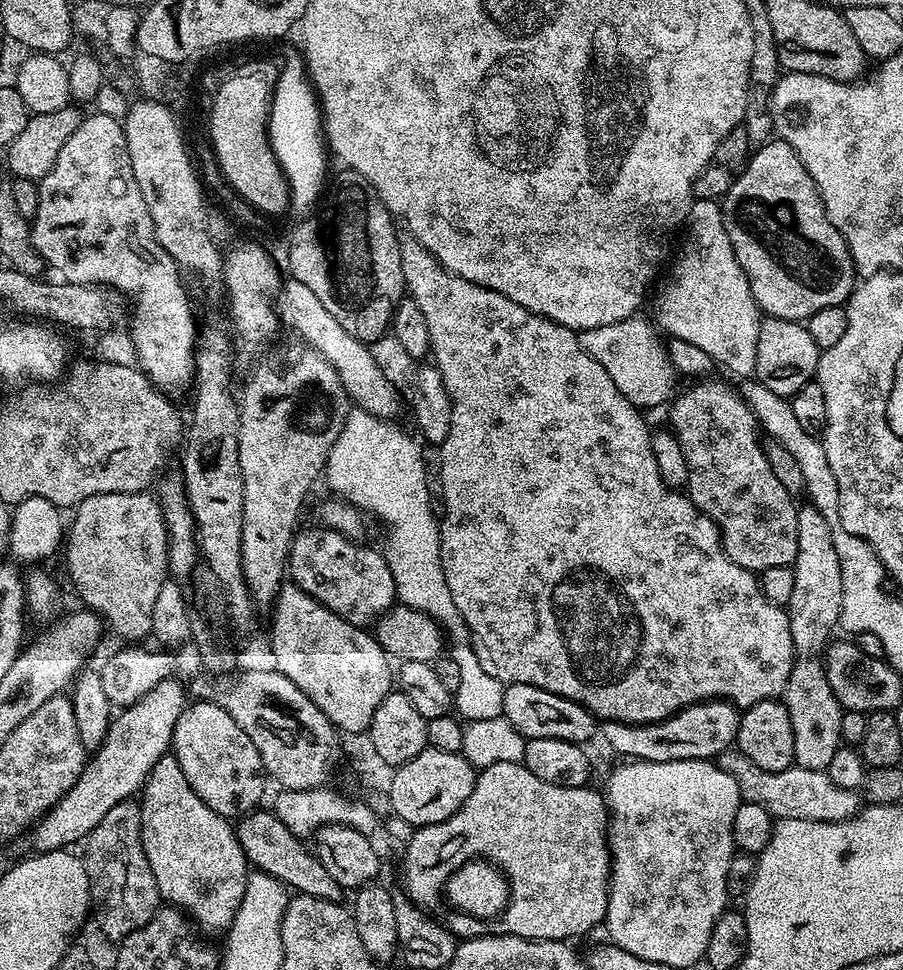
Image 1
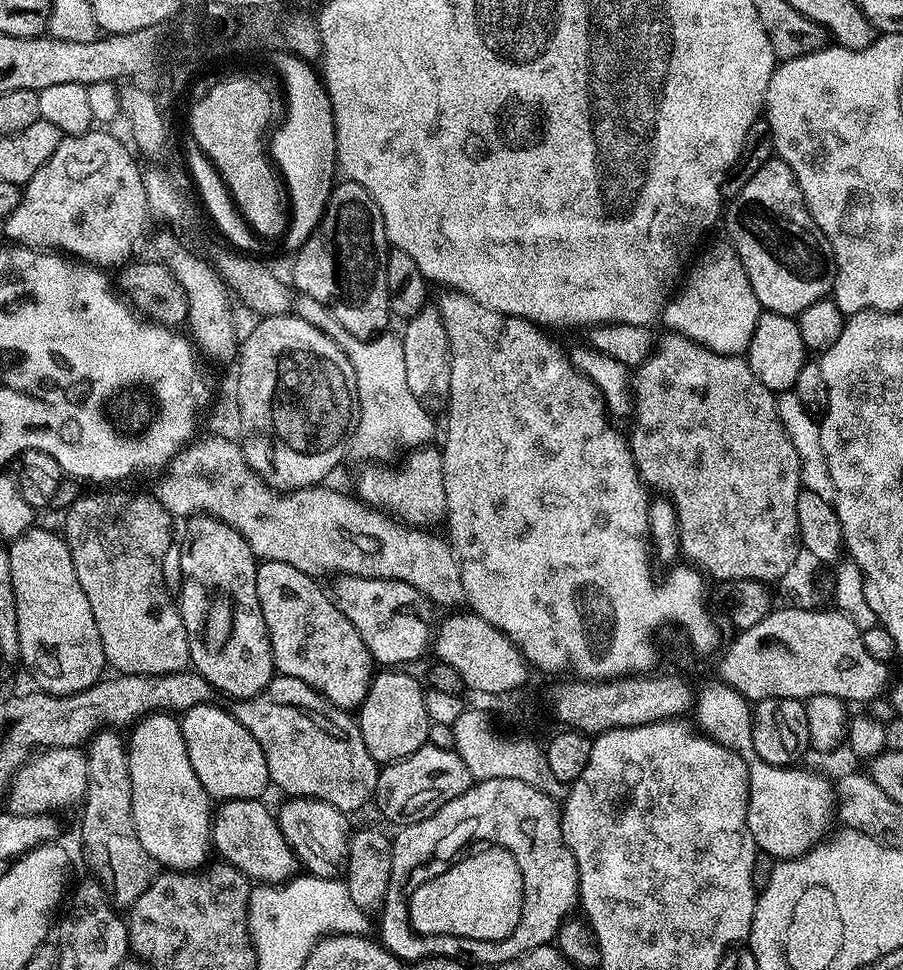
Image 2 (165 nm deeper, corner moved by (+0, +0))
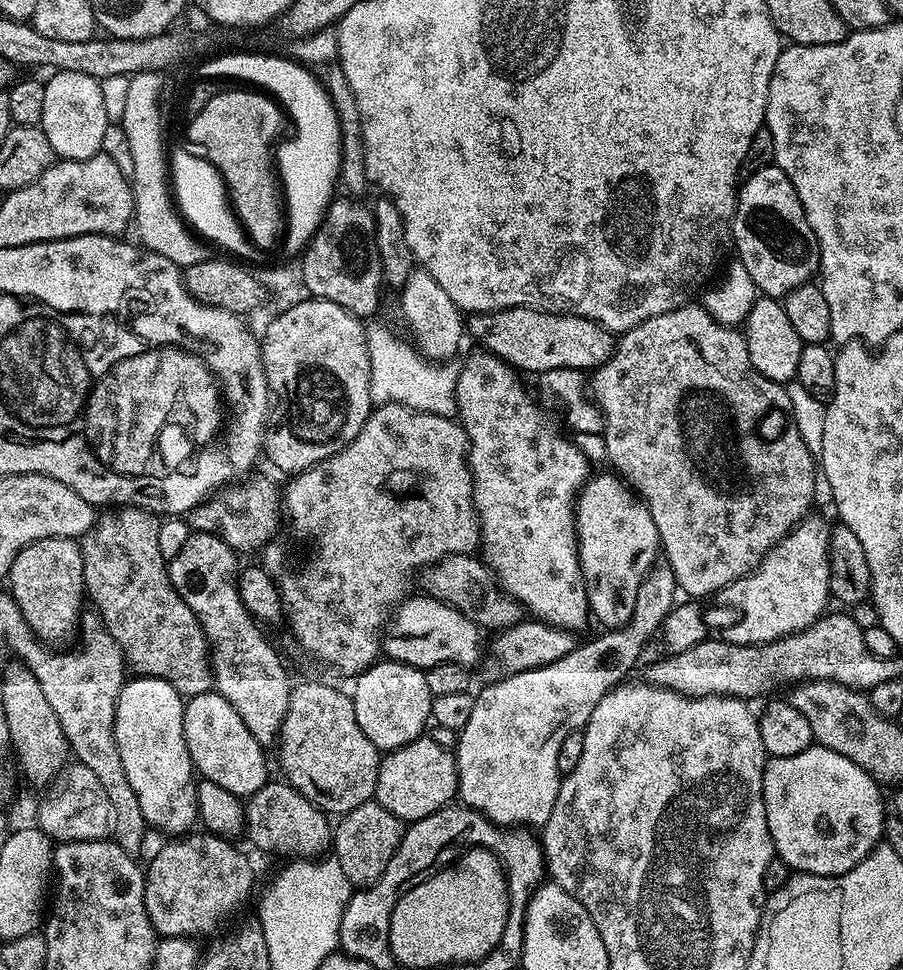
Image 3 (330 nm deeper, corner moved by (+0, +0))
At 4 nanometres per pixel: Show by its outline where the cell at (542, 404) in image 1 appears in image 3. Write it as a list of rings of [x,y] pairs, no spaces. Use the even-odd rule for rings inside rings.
[[[476,350],[468,361],[463,361],[456,383],[456,411],[468,435],[468,469],[472,472],[472,501],[480,519],[482,559],[502,591],[513,596],[525,613],[576,634],[590,623],[587,590],[580,572],[574,507],[577,493],[590,479],[590,461],[528,397],[519,378],[517,369],[506,361],[487,350]]]

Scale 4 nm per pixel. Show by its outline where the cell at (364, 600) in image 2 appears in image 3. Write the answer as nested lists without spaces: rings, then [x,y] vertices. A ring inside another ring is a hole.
[[[412,594],[400,601],[382,633],[382,652],[387,659],[426,670],[438,662],[472,666],[482,656],[481,629],[450,605],[427,594]]]

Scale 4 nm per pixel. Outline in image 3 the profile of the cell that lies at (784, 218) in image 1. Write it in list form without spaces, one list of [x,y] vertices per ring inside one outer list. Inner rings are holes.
[[[770,163],[751,173],[739,185],[736,197],[736,213],[732,215],[731,243],[736,243],[738,263],[746,266],[750,278],[754,278],[757,293],[782,298],[790,290],[809,283],[820,270],[818,238],[804,213],[802,202],[786,174],[775,163]]]

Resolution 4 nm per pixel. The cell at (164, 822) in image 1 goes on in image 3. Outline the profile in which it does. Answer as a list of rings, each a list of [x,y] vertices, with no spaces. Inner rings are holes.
[[[136,676],[129,679],[116,699],[116,717],[114,718],[114,738],[118,746],[118,754],[122,758],[122,770],[126,770],[126,778],[130,778],[130,786],[138,798],[138,806],[142,806],[145,825],[157,828],[168,834],[184,834],[193,823],[197,823],[196,785],[197,773],[192,767],[190,750],[186,746],[184,733],[184,706],[186,700],[170,682],[153,676]]]

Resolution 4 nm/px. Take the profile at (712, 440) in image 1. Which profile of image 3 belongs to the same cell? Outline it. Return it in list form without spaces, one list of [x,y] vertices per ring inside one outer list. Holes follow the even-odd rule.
[[[689,302],[681,308],[658,314],[654,318],[646,318],[638,326],[629,328],[617,339],[616,349],[610,354],[608,361],[595,369],[590,376],[590,396],[600,413],[604,415],[604,455],[607,463],[612,463],[615,475],[631,488],[636,496],[648,508],[654,525],[658,530],[663,559],[674,570],[676,587],[688,598],[715,597],[723,588],[730,586],[738,578],[749,576],[767,556],[770,549],[776,546],[786,534],[791,532],[805,516],[813,511],[814,482],[818,475],[817,457],[810,454],[806,442],[802,442],[802,434],[798,434],[798,426],[791,422],[777,436],[764,433],[764,415],[771,408],[790,409],[790,394],[785,385],[774,382],[758,370],[748,357],[743,331],[718,322],[699,303]]]

